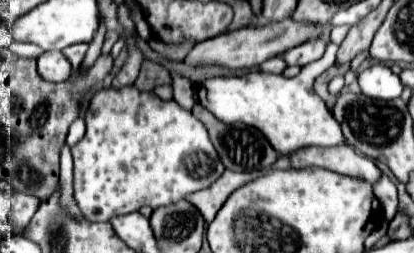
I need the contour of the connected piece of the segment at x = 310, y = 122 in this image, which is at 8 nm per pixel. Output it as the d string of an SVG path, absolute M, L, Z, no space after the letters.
M329 43L325 55L319 61L313 61L309 65L305 65L301 69L301 73L297 77L283 77L283 75L271 75L271 73L261 73L261 71L251 71L245 73L241 77L235 75L227 75L227 77L213 77L207 79L205 83L201 83L197 87L197 95L199 95L199 103L209 109L219 121L225 121L227 125L231 123L245 123L245 125L253 125L257 129L261 129L261 133L265 133L265 137L269 137L269 143L273 145L273 149L277 149L279 155L291 155L303 147L337 147L337 145L345 145L345 137L341 133L339 123L335 121L335 117L331 115L331 111L327 109L327 105L323 103L323 99L313 91L313 81L331 65L335 65L337 59L337 49L339 45Z

